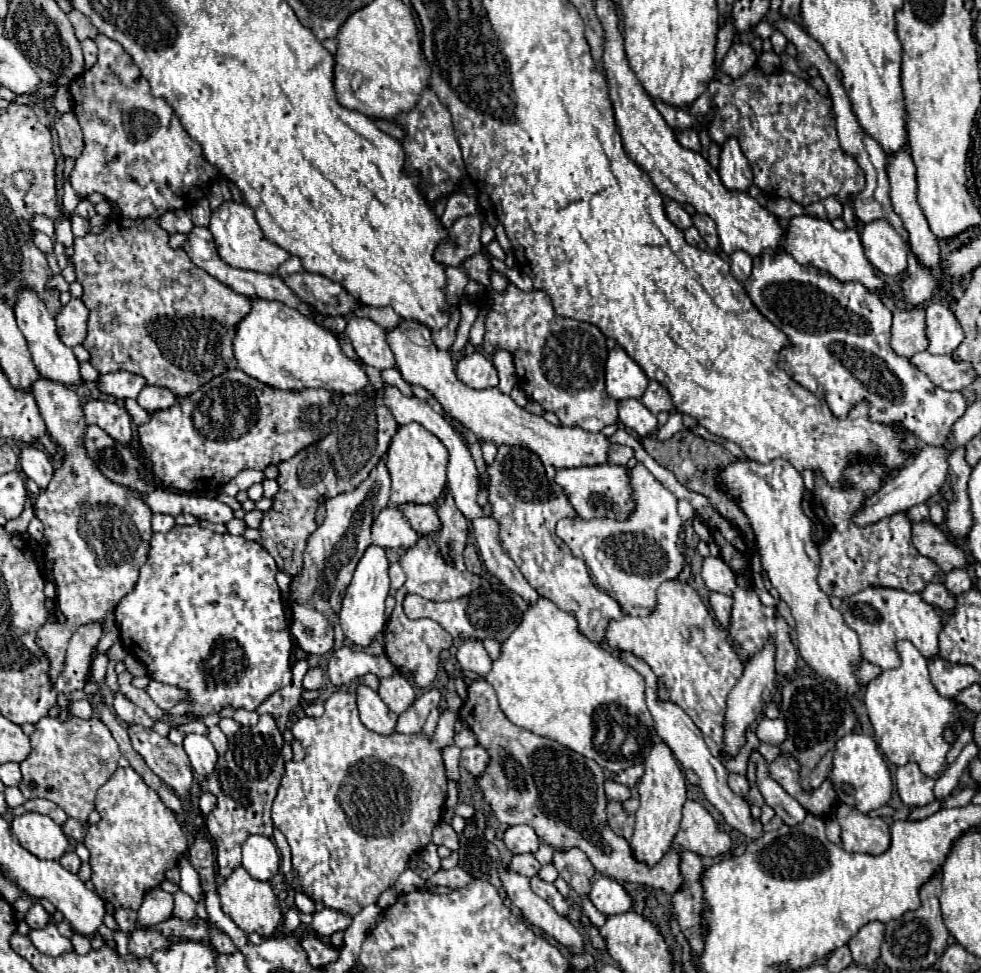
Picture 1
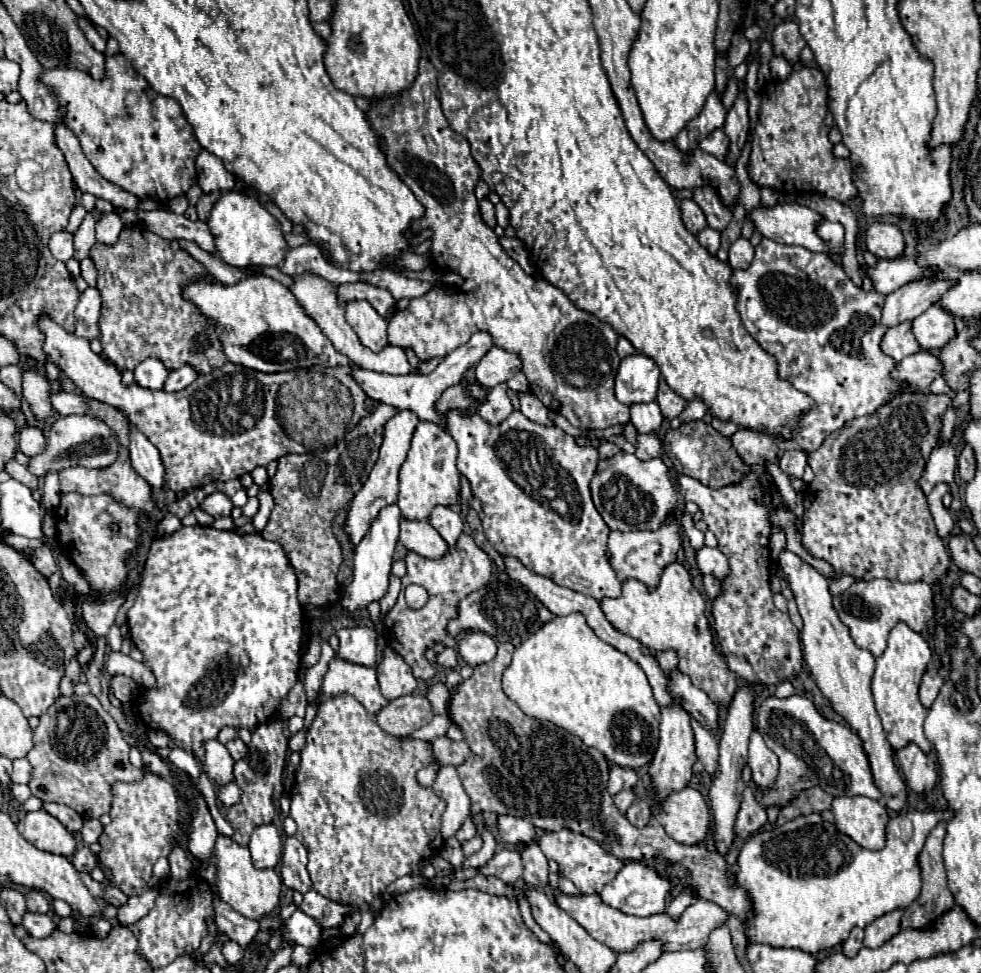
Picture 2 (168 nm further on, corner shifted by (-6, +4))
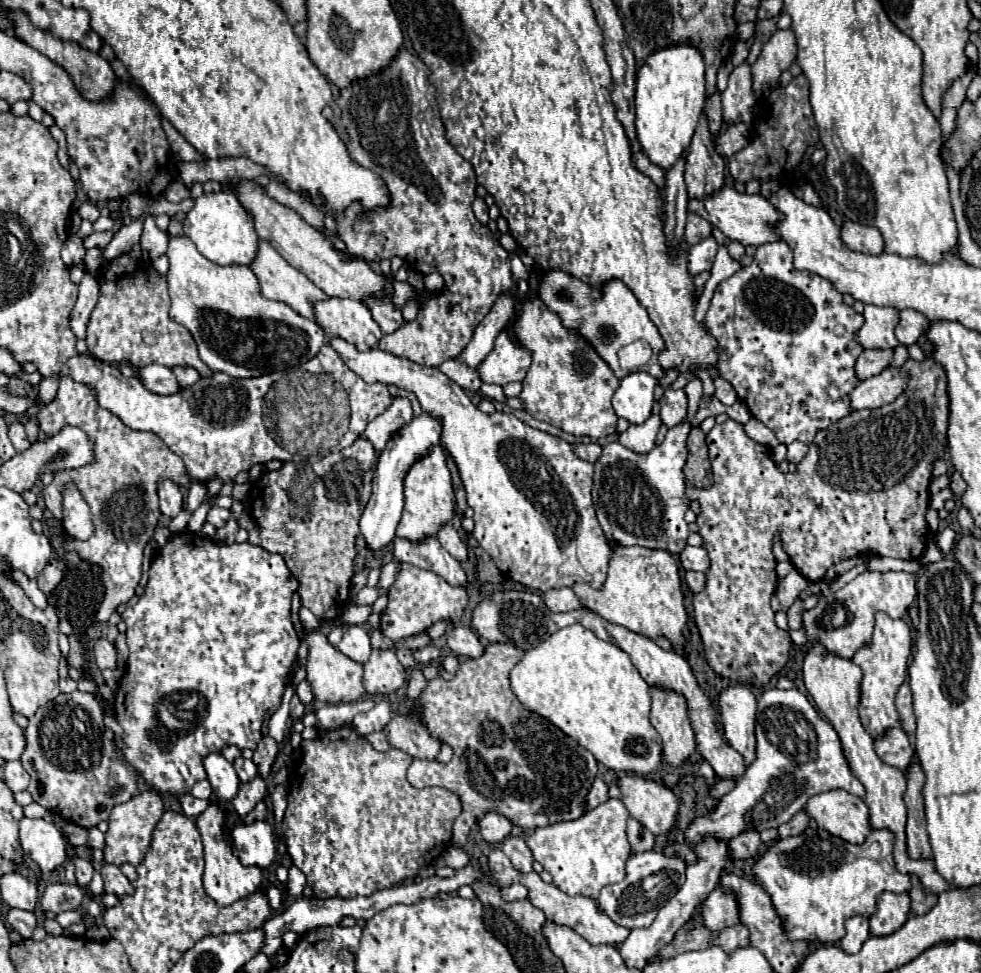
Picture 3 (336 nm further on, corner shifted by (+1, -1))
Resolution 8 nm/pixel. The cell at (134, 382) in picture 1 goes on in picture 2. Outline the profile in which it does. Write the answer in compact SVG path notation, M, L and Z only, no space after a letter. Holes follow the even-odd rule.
M147 358L135 368L135 382L149 390L161 390L167 376L169 370L155 358Z

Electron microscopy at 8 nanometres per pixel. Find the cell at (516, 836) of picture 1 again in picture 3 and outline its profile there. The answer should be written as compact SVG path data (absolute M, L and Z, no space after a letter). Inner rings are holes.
M486 813L480 821L480 833L488 843L502 843L510 831L512 831L512 823L500 815L500 813Z

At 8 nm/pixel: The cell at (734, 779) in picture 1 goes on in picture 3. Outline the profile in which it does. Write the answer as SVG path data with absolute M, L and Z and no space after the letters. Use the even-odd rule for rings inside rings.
M746 831L728 843L728 851L732 859L750 859L758 853L760 845L762 845L760 835L756 831Z

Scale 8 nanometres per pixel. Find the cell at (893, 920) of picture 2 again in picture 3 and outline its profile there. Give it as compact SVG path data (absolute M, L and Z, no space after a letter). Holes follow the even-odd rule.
M880 893L878 909L870 917L872 935L890 935L898 931L908 921L910 897L908 893Z

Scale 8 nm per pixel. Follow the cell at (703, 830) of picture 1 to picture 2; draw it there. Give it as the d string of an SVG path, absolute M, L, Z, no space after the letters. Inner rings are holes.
M695 788L673 792L657 812L657 822L681 844L693 846L711 836L711 810Z

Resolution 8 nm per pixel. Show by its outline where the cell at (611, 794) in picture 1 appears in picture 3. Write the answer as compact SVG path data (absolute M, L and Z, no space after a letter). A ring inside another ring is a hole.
M608 799L604 805L590 809L576 821L558 821L544 829L534 829L526 839L534 859L552 875L552 883L568 893L596 899L600 889L624 879L626 859L632 855L626 839L628 809L620 799Z

